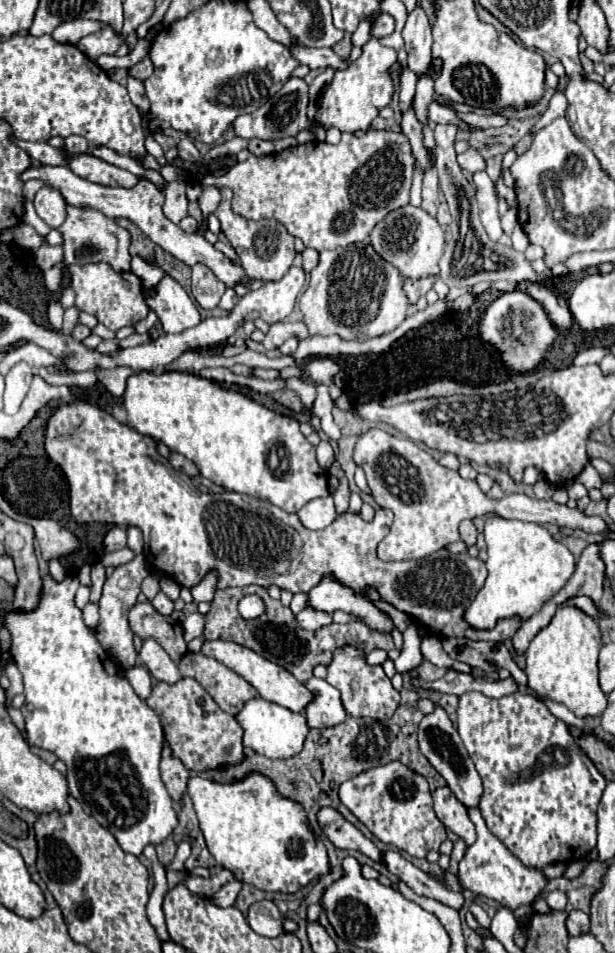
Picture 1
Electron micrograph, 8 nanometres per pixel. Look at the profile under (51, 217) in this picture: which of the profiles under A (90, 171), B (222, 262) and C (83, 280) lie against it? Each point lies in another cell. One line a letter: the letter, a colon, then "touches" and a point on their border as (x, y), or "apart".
A: apart
B: touches (58, 191)
C: apart

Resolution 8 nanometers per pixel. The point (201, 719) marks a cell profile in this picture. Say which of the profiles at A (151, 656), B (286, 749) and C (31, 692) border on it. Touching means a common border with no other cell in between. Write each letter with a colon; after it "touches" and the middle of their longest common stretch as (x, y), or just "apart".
A: touches (166, 682)
B: touches (242, 731)
C: touches (158, 717)

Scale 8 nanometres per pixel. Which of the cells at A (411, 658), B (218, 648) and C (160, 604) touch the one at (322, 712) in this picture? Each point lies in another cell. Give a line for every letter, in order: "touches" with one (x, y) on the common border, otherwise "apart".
A: apart
B: touches (311, 692)
C: apart

